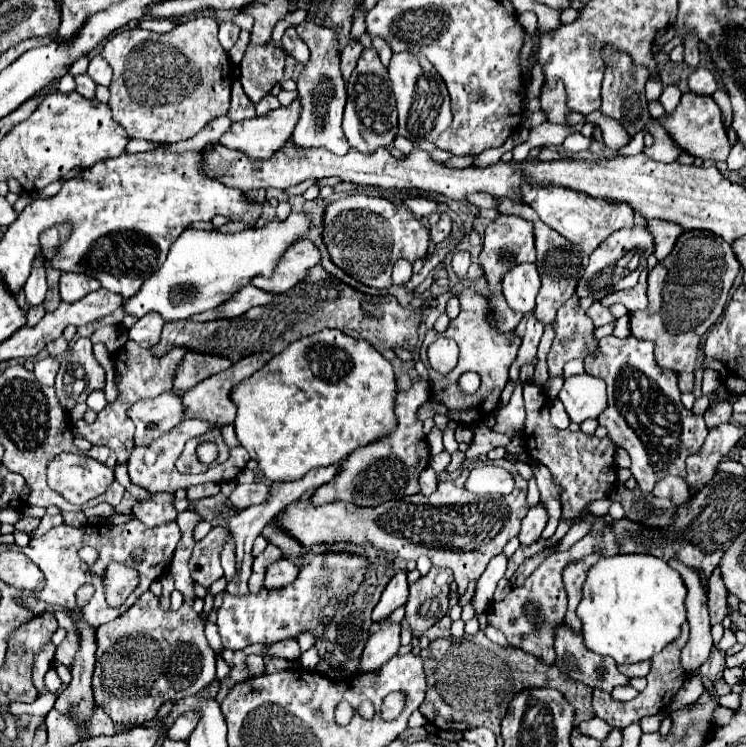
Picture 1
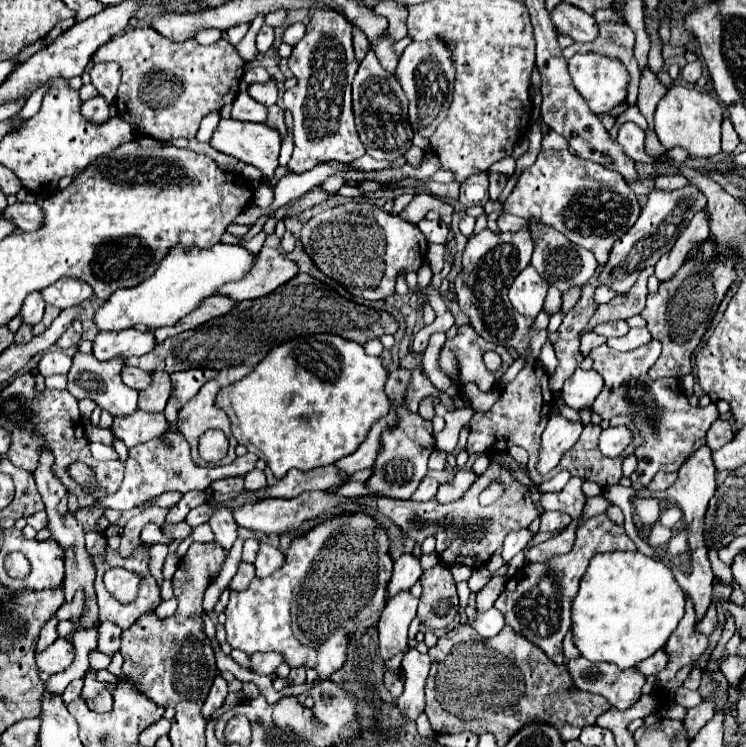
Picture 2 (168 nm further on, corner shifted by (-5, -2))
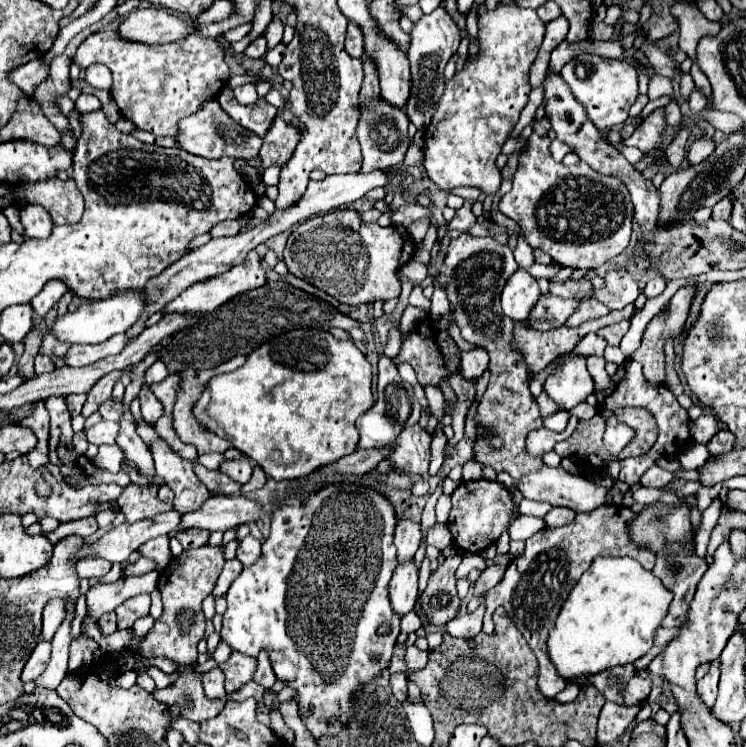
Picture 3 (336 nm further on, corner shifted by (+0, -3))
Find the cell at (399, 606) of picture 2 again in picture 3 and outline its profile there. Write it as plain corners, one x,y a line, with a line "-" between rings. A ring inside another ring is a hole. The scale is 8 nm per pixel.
415,560
397,564
389,584
389,598
399,616
405,616
407,612
413,610
417,600
417,580
419,580
419,568

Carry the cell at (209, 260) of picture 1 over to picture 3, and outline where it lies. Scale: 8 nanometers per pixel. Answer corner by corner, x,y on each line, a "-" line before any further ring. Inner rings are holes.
139,292
119,294
115,298
107,298
107,300
99,300
99,302
85,302
75,312
57,316
57,320
51,328
51,334
59,342
67,342
67,344
101,344
107,338
111,338
119,332
125,332
129,326
133,326
141,312
143,312
143,302
139,298

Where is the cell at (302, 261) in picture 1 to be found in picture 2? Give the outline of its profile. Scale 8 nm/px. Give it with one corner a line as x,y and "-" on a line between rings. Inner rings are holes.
262,247
256,269
252,269
252,273
244,277
244,281
224,285
224,289
220,289
220,295
228,295
236,301
266,297
280,285
296,277
296,273
298,265
292,259
288,259
282,251
272,247

